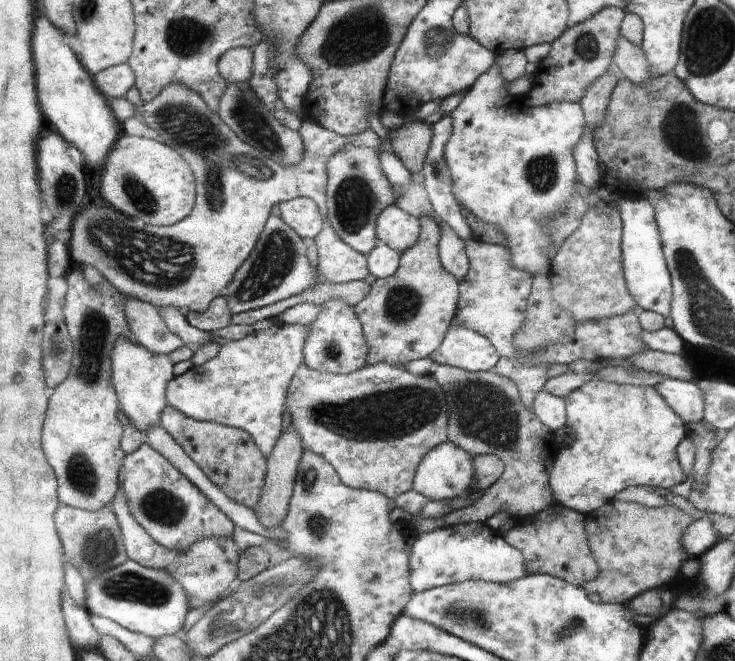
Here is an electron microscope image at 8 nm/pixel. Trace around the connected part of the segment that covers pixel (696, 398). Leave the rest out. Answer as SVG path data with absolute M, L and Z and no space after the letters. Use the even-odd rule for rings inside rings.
M666 378L654 388L686 423L703 421L703 394L696 381Z

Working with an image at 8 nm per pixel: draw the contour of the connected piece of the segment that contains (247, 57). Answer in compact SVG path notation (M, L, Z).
M236 47L219 60L219 72L232 84L246 83L254 74L254 52L248 47Z

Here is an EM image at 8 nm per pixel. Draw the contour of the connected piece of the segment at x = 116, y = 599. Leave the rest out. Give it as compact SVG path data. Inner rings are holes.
M130 559L85 584L85 608L90 615L109 618L122 628L156 639L180 633L190 610L190 598L168 571L151 569Z

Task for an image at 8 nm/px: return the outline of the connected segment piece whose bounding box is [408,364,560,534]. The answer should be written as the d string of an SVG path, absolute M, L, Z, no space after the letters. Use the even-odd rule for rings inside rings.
M438 364L434 369L432 376L444 388L450 412L448 440L460 445L473 457L483 454L499 456L505 467L500 478L478 495L480 498L476 495L479 500L473 506L451 511L437 519L414 517L408 523L409 526L420 534L450 525L484 523L495 512L504 511L504 506L518 520L540 514L555 504L549 485L549 470L560 450L560 444L555 440L554 431L523 403L516 384L509 378L493 375L489 371L470 373L458 367Z

